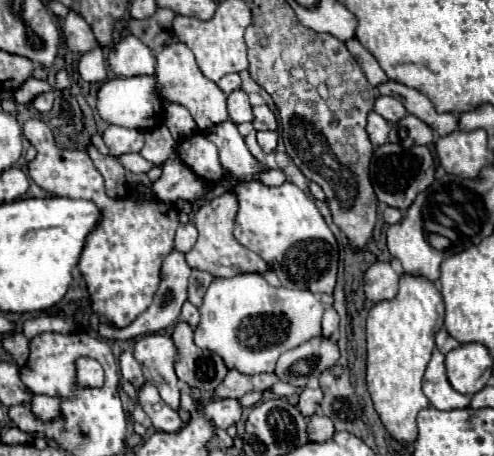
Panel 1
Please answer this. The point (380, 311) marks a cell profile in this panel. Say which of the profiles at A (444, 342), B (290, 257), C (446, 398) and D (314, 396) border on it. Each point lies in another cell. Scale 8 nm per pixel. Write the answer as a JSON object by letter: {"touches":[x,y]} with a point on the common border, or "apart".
{"A":{"touches":[436,334]},"B":"apart","C":{"touches":[422,378]},"D":"apart"}

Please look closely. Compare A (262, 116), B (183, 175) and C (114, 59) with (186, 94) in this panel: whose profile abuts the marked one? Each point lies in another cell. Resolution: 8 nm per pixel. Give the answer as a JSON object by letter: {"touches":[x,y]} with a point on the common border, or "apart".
{"A":"apart","B":"apart","C":{"touches":[154,64]}}

